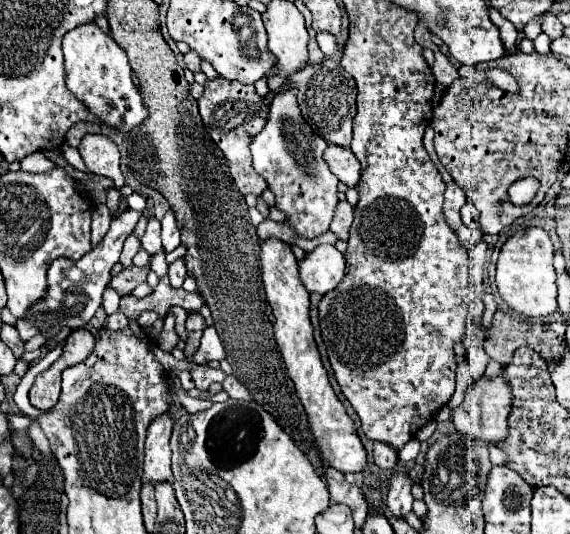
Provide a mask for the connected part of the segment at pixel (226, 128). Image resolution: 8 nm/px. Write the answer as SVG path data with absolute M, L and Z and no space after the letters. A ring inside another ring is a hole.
M217 76L215 80L207 80L205 92L199 100L199 114L203 118L203 124L207 126L213 142L223 150L225 158L229 160L229 170L231 170L241 194L259 196L267 188L267 182L253 170L251 152L249 152L249 144L251 144L253 136L261 132L261 128L267 120L267 112L269 112L269 108L263 104L261 96L255 92L253 84L241 84L235 80L221 78L221 76Z

